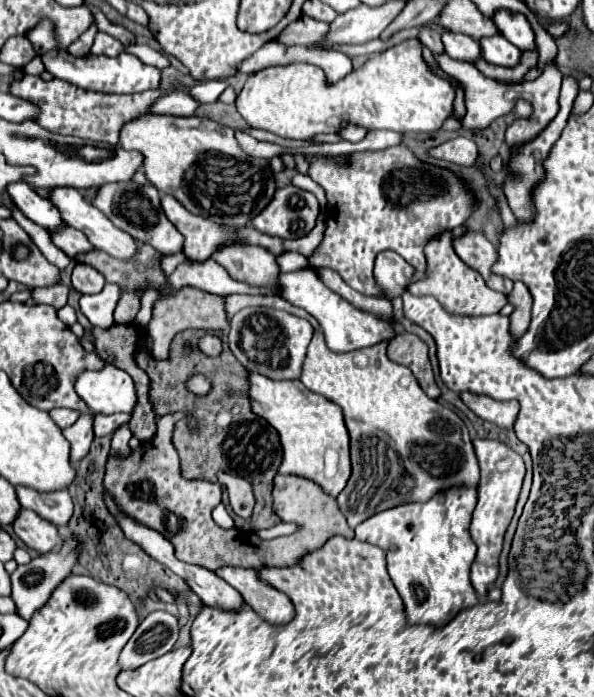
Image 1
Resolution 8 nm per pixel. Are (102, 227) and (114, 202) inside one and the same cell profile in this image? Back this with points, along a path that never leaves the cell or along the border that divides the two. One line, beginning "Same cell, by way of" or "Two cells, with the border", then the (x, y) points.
Two cells, with the border (93, 204), (115, 224), (115, 227), (126, 231), (142, 244)

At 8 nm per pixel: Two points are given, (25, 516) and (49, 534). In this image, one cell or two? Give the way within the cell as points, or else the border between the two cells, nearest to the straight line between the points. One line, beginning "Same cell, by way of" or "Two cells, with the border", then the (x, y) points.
Same cell, by way of (36, 527)

